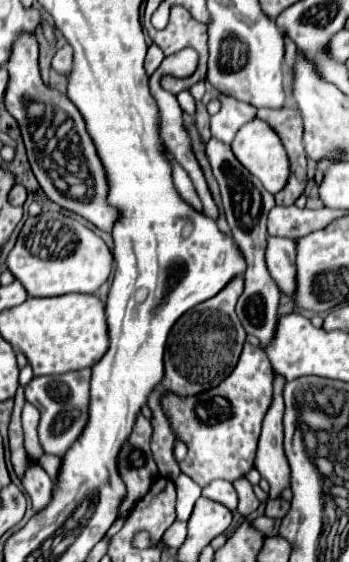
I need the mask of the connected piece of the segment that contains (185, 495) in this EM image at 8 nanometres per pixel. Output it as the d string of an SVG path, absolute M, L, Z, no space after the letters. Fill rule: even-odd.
M181 473L175 479L175 489L177 489L177 519L187 522L195 501L201 495L201 487L195 481L191 481L187 475Z

